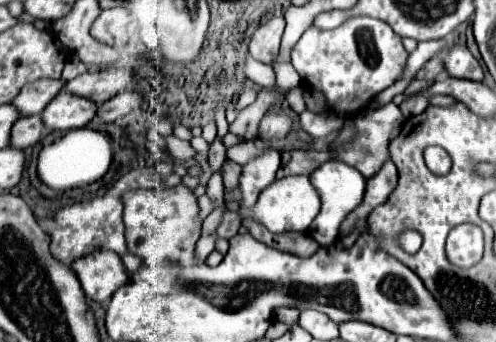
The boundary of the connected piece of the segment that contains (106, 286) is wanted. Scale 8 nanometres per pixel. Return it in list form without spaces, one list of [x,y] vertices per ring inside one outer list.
[[[94,251],[72,263],[82,289],[92,301],[108,301],[112,293],[128,281],[128,271],[124,269],[120,255],[114,251]]]

